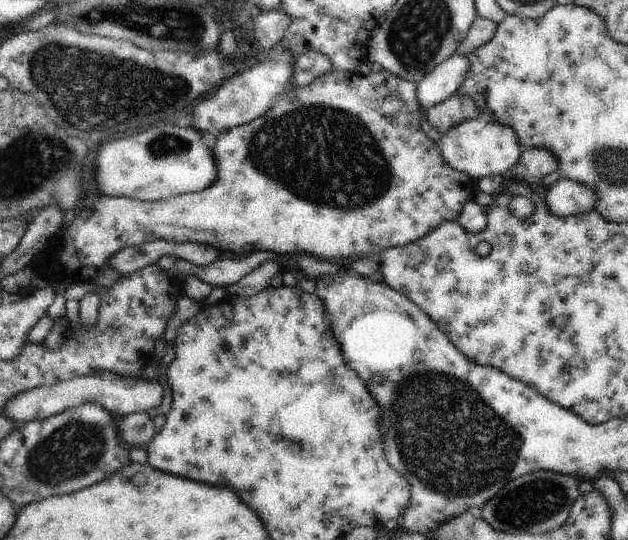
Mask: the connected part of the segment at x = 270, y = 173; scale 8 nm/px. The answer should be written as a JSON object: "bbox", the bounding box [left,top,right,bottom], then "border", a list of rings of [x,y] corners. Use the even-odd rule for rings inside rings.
{"bbox":[30,69,476,285],"border":[[[382,69],[382,72],[371,72],[369,75],[361,75],[357,70],[356,71],[336,71],[332,73],[328,73],[322,75],[320,78],[317,78],[314,82],[311,82],[308,86],[305,87],[294,87],[291,91],[284,96],[284,100],[278,104],[278,106],[271,106],[268,108],[264,114],[260,114],[260,116],[256,117],[252,122],[246,123],[245,125],[240,125],[234,127],[232,130],[222,134],[218,137],[218,142],[216,142],[215,147],[213,150],[213,158],[216,159],[217,164],[217,177],[215,181],[210,185],[207,186],[204,190],[196,191],[193,193],[184,193],[178,196],[168,197],[166,200],[160,199],[156,202],[150,201],[139,201],[136,199],[129,199],[126,197],[100,197],[99,200],[96,200],[90,206],[90,208],[84,208],[84,210],[78,210],[76,217],[70,225],[65,230],[58,232],[55,234],[54,238],[50,240],[50,244],[45,246],[43,251],[40,251],[36,256],[34,256],[33,260],[30,262],[30,265],[33,266],[36,270],[36,274],[42,274],[44,276],[44,280],[48,280],[49,284],[52,285],[55,280],[58,278],[63,277],[65,275],[70,277],[70,284],[80,284],[81,283],[88,283],[88,282],[97,282],[97,283],[105,283],[107,280],[115,274],[115,269],[111,268],[108,260],[114,256],[114,254],[118,254],[122,248],[126,248],[126,246],[134,246],[134,248],[142,248],[142,244],[144,242],[154,242],[154,240],[162,239],[162,240],[172,240],[172,242],[178,243],[181,245],[182,243],[198,243],[198,244],[206,244],[206,246],[212,246],[212,248],[216,248],[220,252],[220,254],[224,254],[226,256],[246,256],[253,252],[260,252],[260,250],[268,250],[268,252],[281,252],[282,254],[296,254],[299,252],[300,254],[307,254],[312,255],[313,257],[322,257],[322,258],[348,258],[348,256],[364,256],[364,254],[380,254],[380,252],[384,252],[384,250],[388,250],[388,248],[392,248],[392,246],[404,246],[404,244],[410,244],[410,242],[416,242],[416,240],[420,240],[424,238],[426,234],[430,234],[432,230],[436,230],[438,226],[440,226],[443,222],[446,221],[456,221],[461,213],[462,207],[468,202],[469,200],[475,200],[476,195],[476,182],[472,180],[469,174],[465,172],[453,169],[446,159],[442,156],[442,151],[439,149],[439,146],[433,142],[431,139],[426,137],[424,131],[420,128],[420,120],[423,118],[424,114],[418,104],[417,98],[415,97],[417,89],[417,82],[414,81],[407,81],[395,74],[392,74],[390,71],[386,69]]]}

